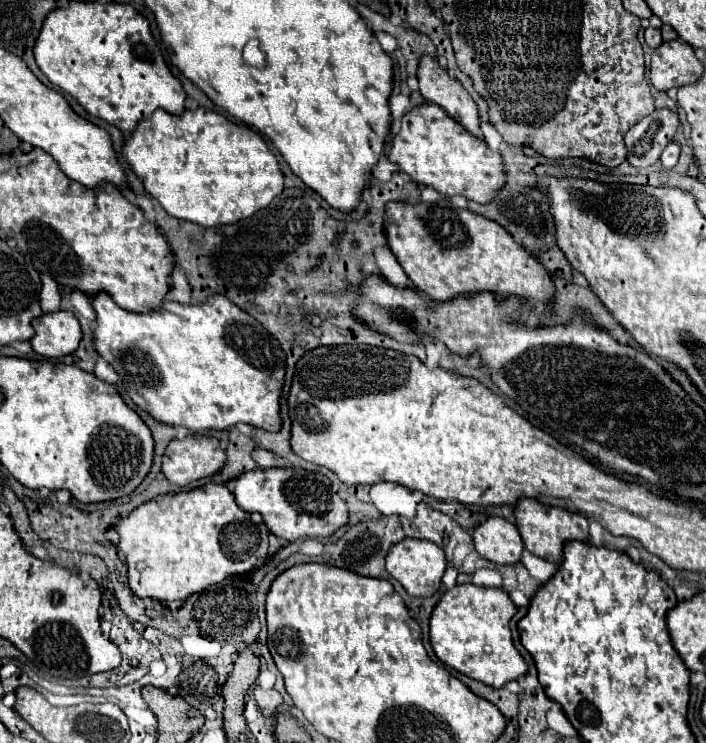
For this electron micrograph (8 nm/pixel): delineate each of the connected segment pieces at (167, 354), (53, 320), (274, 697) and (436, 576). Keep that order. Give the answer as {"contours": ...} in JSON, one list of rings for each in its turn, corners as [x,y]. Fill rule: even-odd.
{"contours":[[[[97,292],[89,300],[97,314],[97,328],[93,330],[93,346],[97,354],[115,368],[129,398],[155,420],[179,424],[193,432],[225,430],[239,422],[269,432],[277,432],[281,428],[279,396],[285,376],[285,354],[279,342],[227,296],[209,294],[201,304],[161,302],[157,310],[147,314],[123,310],[107,292]]],[[[51,312],[31,320],[35,336],[29,340],[33,350],[45,358],[59,358],[75,352],[81,328],[73,312]]],[[[255,686],[255,700],[265,716],[271,716],[275,712],[275,708],[283,702],[283,698],[277,690],[263,690],[261,686]]],[[[405,538],[401,542],[397,542],[389,554],[387,554],[387,572],[401,582],[401,586],[407,590],[409,596],[421,596],[427,598],[431,594],[437,592],[439,584],[441,584],[441,576],[447,568],[447,560],[443,554],[443,548],[435,546],[433,542],[427,540],[419,540],[419,538]]]]}

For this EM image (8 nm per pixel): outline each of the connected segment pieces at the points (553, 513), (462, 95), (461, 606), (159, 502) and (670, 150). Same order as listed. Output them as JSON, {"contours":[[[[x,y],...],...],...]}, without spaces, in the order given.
{"contours":[[[[519,498],[519,502],[515,504],[515,526],[523,538],[525,548],[539,556],[545,558],[553,564],[561,562],[561,548],[565,542],[569,540],[589,540],[589,526],[587,526],[587,518],[583,518],[581,514],[571,514],[565,508],[557,508],[557,506],[549,506],[543,504],[535,498]]],[[[423,58],[419,64],[419,92],[425,100],[441,106],[455,122],[459,122],[469,134],[479,140],[485,140],[481,132],[481,120],[477,104],[471,100],[467,90],[459,86],[457,80],[449,78],[435,58]]],[[[457,584],[447,590],[429,618],[429,638],[437,658],[453,670],[467,674],[487,686],[501,688],[505,682],[517,680],[527,672],[523,656],[513,646],[509,620],[517,606],[501,588],[485,588],[475,584]]],[[[205,484],[179,494],[159,494],[137,506],[115,526],[115,530],[119,532],[117,550],[125,556],[129,570],[129,588],[139,598],[155,598],[161,602],[183,600],[193,592],[201,592],[211,584],[223,582],[227,576],[257,570],[267,560],[269,530],[265,528],[261,514],[241,510],[235,504],[233,494],[223,484]]],[[[671,142],[665,150],[663,150],[663,154],[661,154],[661,164],[665,166],[665,168],[673,168],[675,164],[677,164],[677,160],[679,160],[679,146],[675,144],[675,142]]]]}

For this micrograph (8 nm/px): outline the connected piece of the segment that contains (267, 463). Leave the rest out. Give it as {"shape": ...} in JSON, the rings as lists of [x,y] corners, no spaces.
{"shape":[[[255,448],[251,456],[253,456],[253,460],[257,462],[259,468],[273,468],[273,466],[281,466],[283,464],[281,458],[277,458],[273,452],[263,450],[263,448]]]}

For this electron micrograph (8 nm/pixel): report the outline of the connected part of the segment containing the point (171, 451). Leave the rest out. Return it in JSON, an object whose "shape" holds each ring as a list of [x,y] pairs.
{"shape":[[[193,434],[193,436],[187,436],[183,440],[175,438],[167,444],[165,448],[165,454],[163,454],[163,466],[161,466],[161,472],[165,474],[165,478],[173,484],[179,484],[179,486],[187,486],[189,482],[193,480],[199,480],[199,478],[207,478],[211,474],[215,474],[225,462],[225,452],[219,448],[219,442],[217,438],[211,438],[211,436],[201,436],[201,434]]]}

